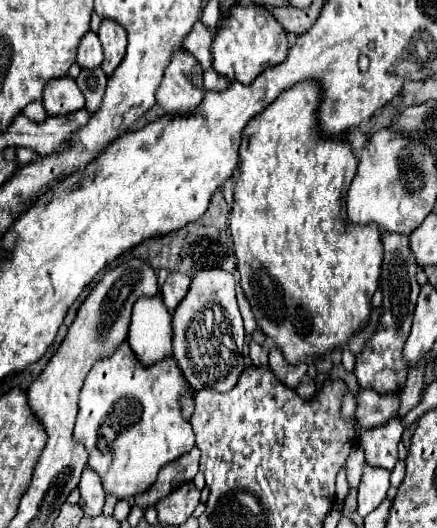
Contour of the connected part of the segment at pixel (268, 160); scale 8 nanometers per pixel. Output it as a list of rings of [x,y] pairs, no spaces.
[[[302,83],[294,85],[294,89],[288,89],[286,93],[280,95],[268,109],[264,109],[256,119],[248,123],[242,135],[242,145],[240,145],[240,177],[234,189],[234,203],[232,203],[232,215],[230,215],[230,233],[234,241],[234,253],[236,253],[236,265],[240,271],[240,285],[244,291],[244,297],[250,301],[252,313],[256,317],[258,329],[274,341],[274,347],[278,347],[286,359],[288,365],[296,365],[302,359],[324,359],[328,353],[334,349],[344,349],[350,339],[362,329],[372,313],[372,295],[378,289],[380,281],[380,269],[382,269],[382,259],[384,259],[384,249],[380,241],[380,233],[376,225],[352,225],[346,219],[346,197],[350,189],[350,181],[356,177],[356,157],[350,149],[348,143],[344,141],[334,141],[334,139],[322,139],[316,135],[316,109],[318,109],[318,97],[320,97],[320,87],[314,83]]]

